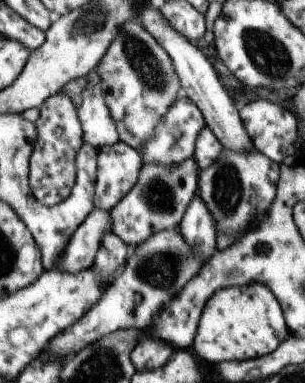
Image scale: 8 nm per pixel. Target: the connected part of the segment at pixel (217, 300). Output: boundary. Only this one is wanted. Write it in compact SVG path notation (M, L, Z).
M262 284L216 290L205 302L193 337L191 352L212 367L217 363L246 361L273 352L289 335L279 302Z

